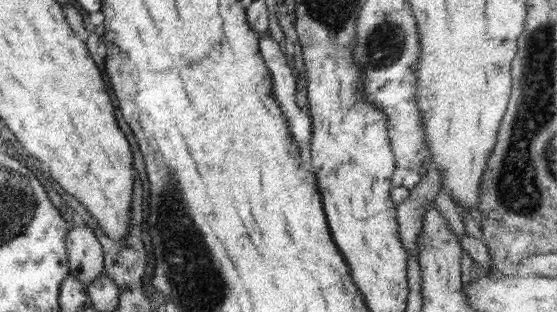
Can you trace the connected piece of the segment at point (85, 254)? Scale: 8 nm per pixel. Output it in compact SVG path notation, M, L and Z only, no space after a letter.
M77 219L71 224L65 236L65 245L69 270L84 285L105 273L103 248L95 232L85 222Z

